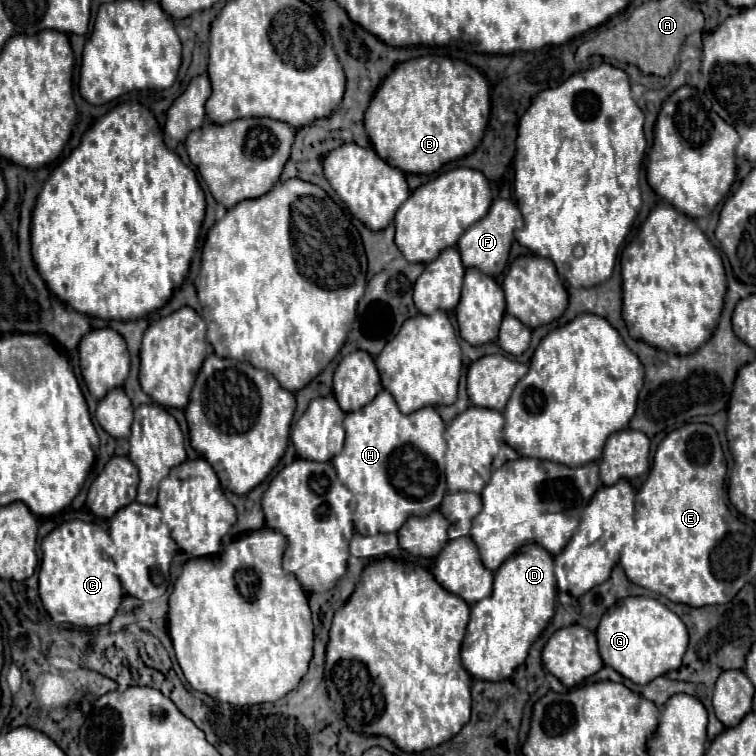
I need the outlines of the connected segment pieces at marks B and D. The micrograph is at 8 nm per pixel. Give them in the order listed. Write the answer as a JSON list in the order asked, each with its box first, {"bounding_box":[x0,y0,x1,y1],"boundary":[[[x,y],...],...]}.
[{"bounding_box":[365,56,489,174],"boundary":[[[421,56],[395,66],[381,82],[367,112],[365,130],[373,150],[405,174],[431,174],[449,160],[471,154],[489,122],[489,84],[463,60],[441,58],[437,78],[429,74],[433,56]]]},{"bounding_box":[461,532,579,682],"boundary":[[[577,532],[558,555],[549,554],[539,544],[525,544],[495,572],[491,596],[471,606],[471,622],[467,624],[461,646],[463,666],[473,678],[491,682],[503,680],[511,676],[511,672],[527,658],[531,644],[553,618],[558,594],[571,594],[567,570],[579,556],[579,544],[575,536]]]}]

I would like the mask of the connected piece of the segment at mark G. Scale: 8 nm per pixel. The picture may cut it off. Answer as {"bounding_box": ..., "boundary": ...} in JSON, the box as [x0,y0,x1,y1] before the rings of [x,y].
{"bounding_box":[597,596,689,684],"boundary":[[[627,596],[619,600],[597,626],[599,656],[605,666],[611,666],[621,676],[635,684],[647,684],[657,676],[667,674],[681,666],[689,636],[681,618],[659,600],[647,596]]]}

